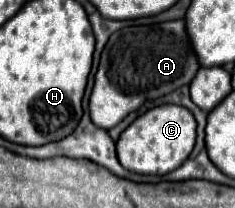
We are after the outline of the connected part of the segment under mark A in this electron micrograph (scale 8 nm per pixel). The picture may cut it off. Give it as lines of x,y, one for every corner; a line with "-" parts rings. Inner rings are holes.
183,19
157,25
131,25
115,31
101,53
101,63
95,75
89,101
91,121
103,129
111,129
143,103
189,85
199,67
201,65
191,47

